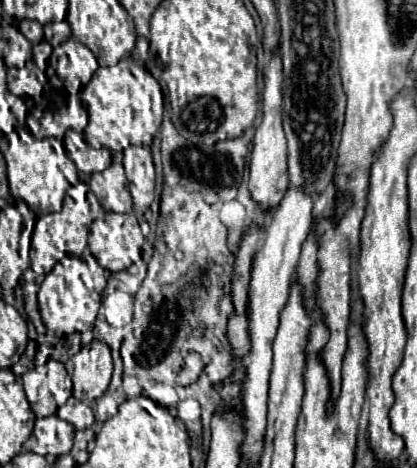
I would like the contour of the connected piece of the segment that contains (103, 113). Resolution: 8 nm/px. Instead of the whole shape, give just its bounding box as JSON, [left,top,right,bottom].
[80,58,162,151]

